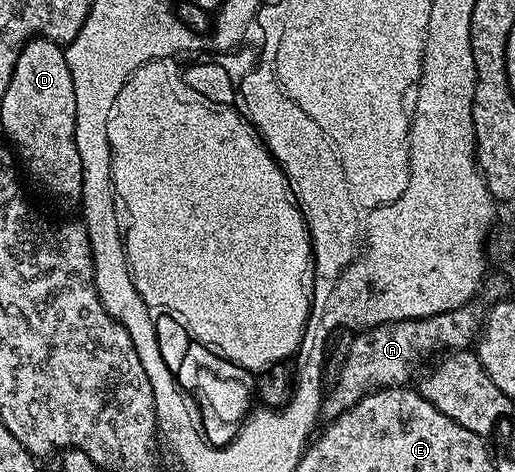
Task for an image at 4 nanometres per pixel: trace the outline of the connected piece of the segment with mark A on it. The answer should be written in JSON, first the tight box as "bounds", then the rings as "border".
{"bounds":[321,306,480,418],"border":[[[474,306],[430,316],[426,320],[401,320],[359,331],[352,342],[348,360],[337,369],[339,380],[325,393],[321,415],[326,418],[339,416],[370,392],[405,385],[422,360],[428,359],[433,352],[442,354],[447,350],[469,349],[479,332],[480,312],[478,316]]]}

